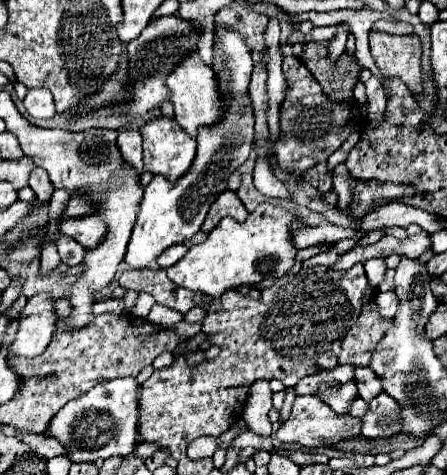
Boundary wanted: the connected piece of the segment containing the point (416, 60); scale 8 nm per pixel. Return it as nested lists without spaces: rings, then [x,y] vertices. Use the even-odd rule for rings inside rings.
[[[371,31],[369,47],[375,65],[385,77],[401,79],[413,95],[423,91],[421,39],[417,35],[389,35]]]

